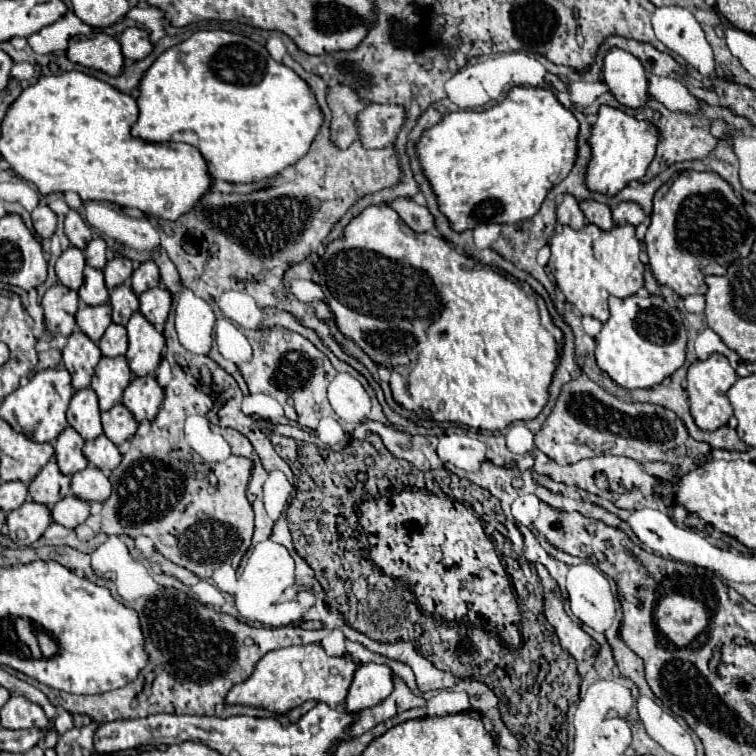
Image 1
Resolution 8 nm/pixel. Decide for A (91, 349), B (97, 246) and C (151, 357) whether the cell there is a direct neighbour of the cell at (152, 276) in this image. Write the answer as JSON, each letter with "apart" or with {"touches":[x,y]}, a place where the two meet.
{"A":"apart","B":"apart","C":"apart"}

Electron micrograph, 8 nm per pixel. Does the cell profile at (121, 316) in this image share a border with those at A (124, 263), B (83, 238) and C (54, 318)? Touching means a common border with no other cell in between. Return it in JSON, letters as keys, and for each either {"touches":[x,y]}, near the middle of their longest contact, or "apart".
{"A":{"touches":[118,285]},"B":"apart","C":"apart"}

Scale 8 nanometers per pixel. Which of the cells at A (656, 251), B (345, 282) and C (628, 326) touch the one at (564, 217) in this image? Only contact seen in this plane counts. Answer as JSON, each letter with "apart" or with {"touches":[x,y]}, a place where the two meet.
{"A":"apart","B":"apart","C":"apart"}

